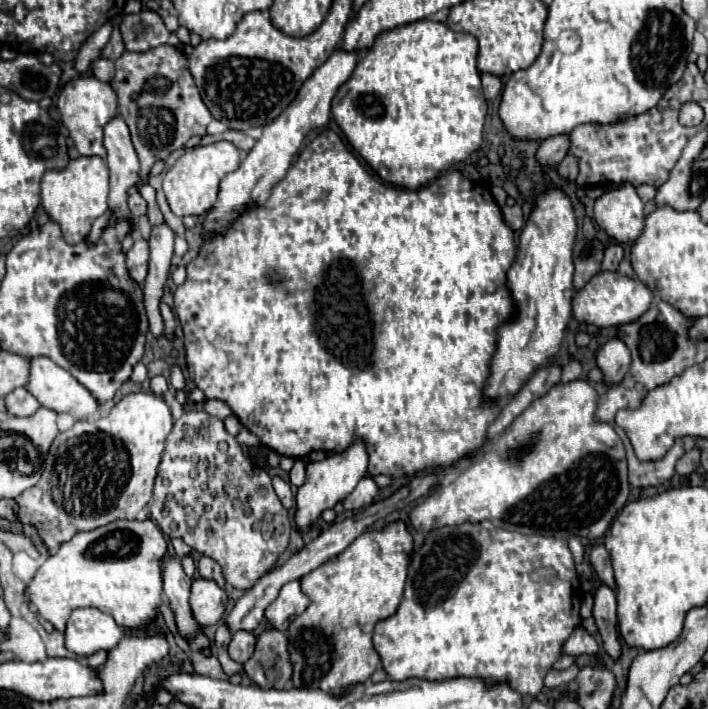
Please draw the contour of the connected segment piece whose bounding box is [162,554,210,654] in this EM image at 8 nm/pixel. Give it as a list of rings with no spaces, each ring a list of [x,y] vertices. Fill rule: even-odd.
[[[166,554],[162,558],[162,580],[164,580],[164,592],[170,598],[170,606],[172,606],[172,612],[176,616],[176,624],[178,624],[180,634],[186,636],[186,638],[190,636],[208,654],[210,652],[208,650],[208,638],[196,626],[196,620],[192,618],[192,610],[190,610],[190,604],[188,604],[192,580],[184,574],[182,564],[176,556]]]

